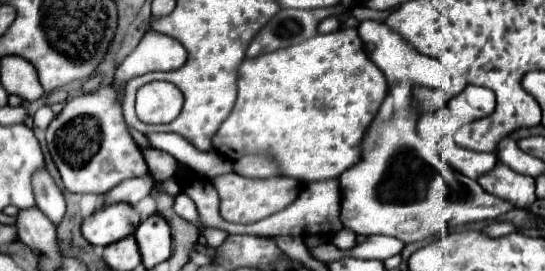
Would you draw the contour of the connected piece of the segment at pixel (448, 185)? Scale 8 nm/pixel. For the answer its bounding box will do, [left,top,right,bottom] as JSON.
[338,20,514,244]

